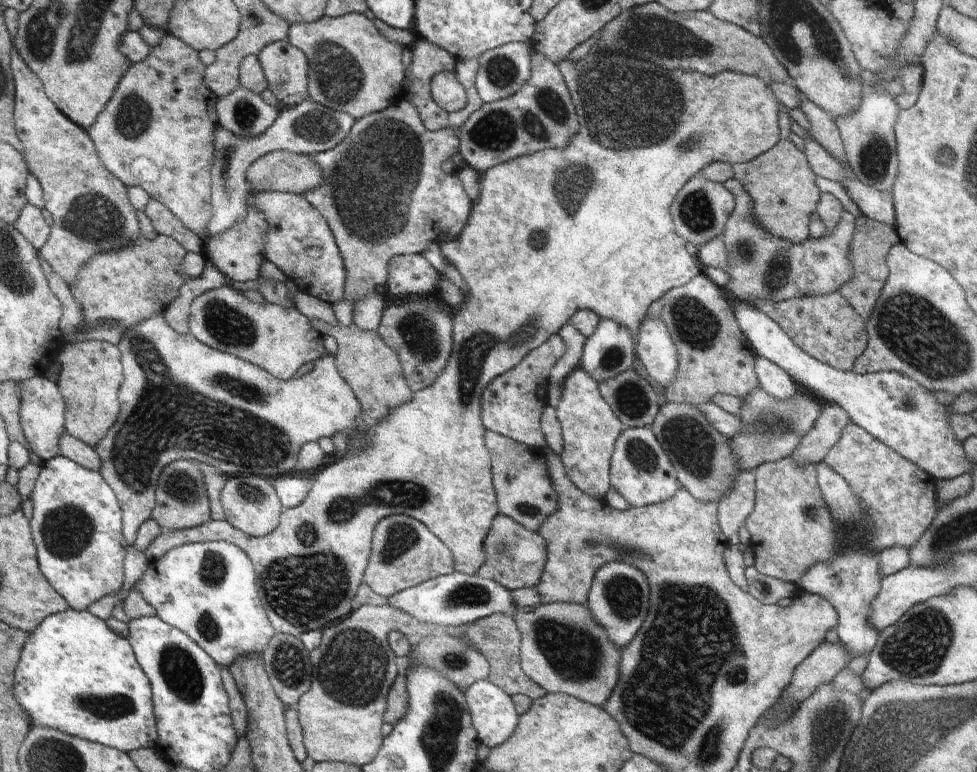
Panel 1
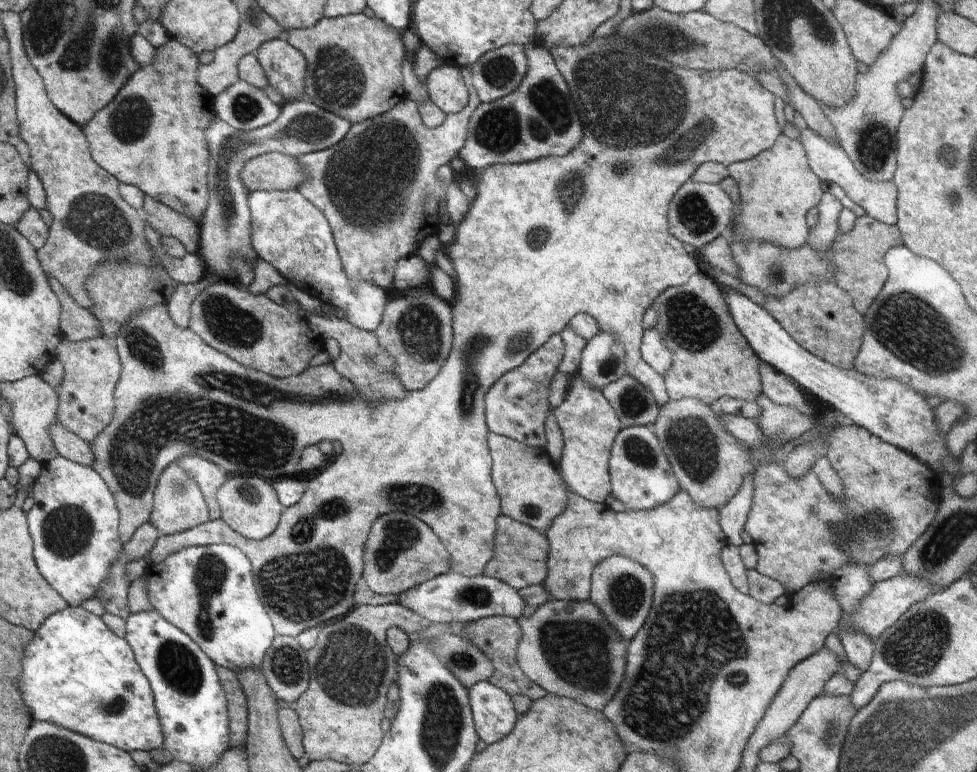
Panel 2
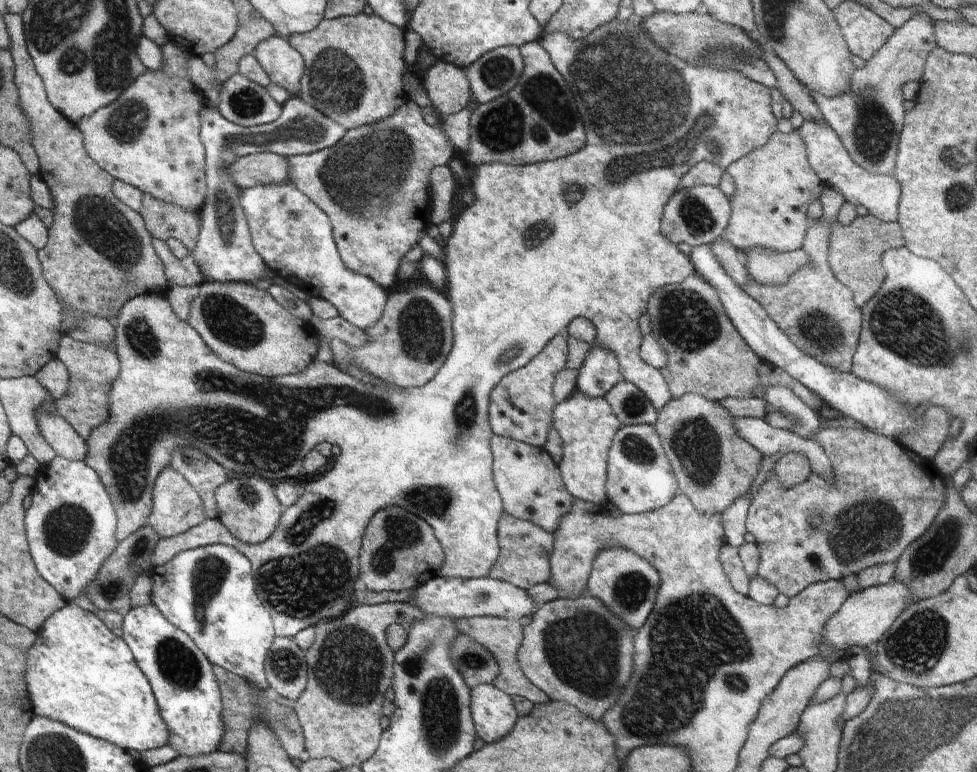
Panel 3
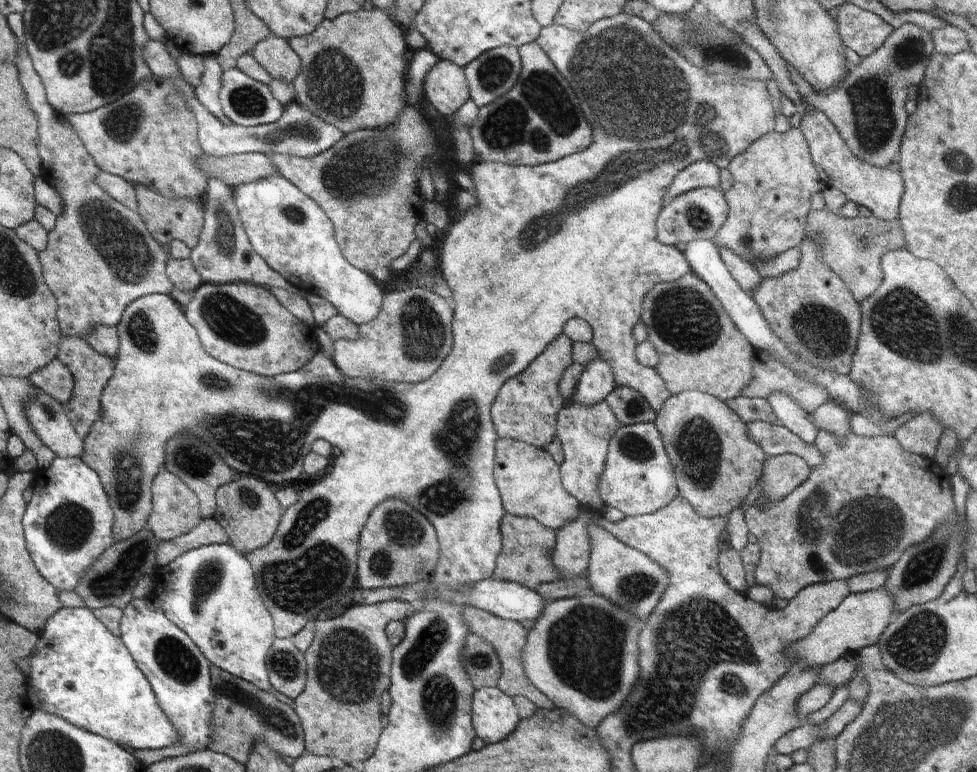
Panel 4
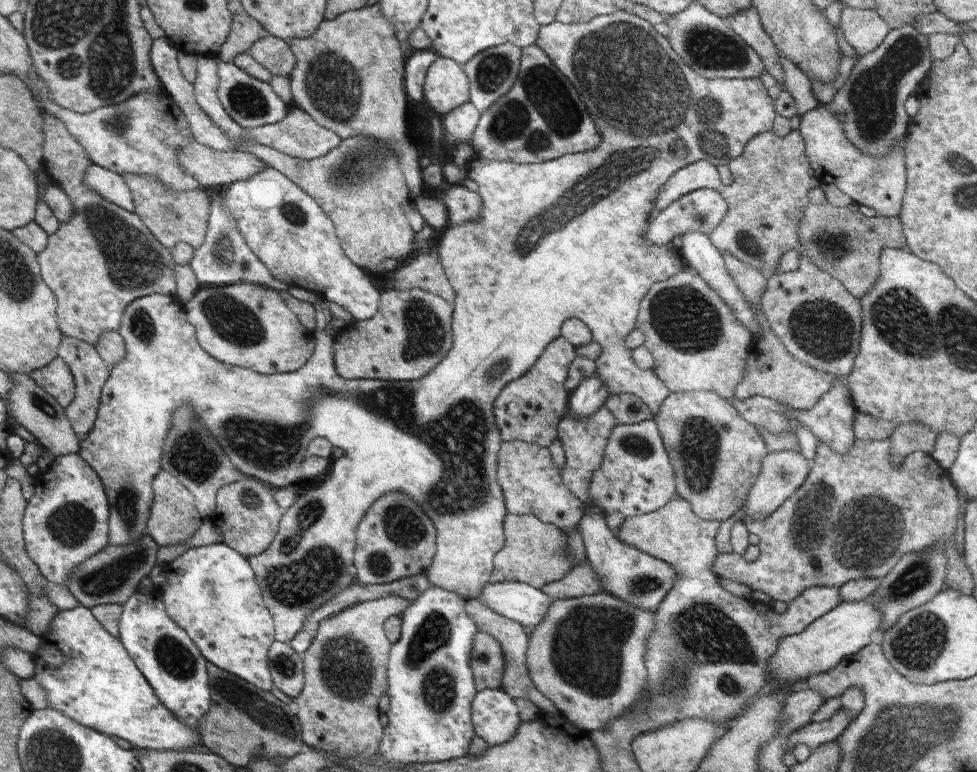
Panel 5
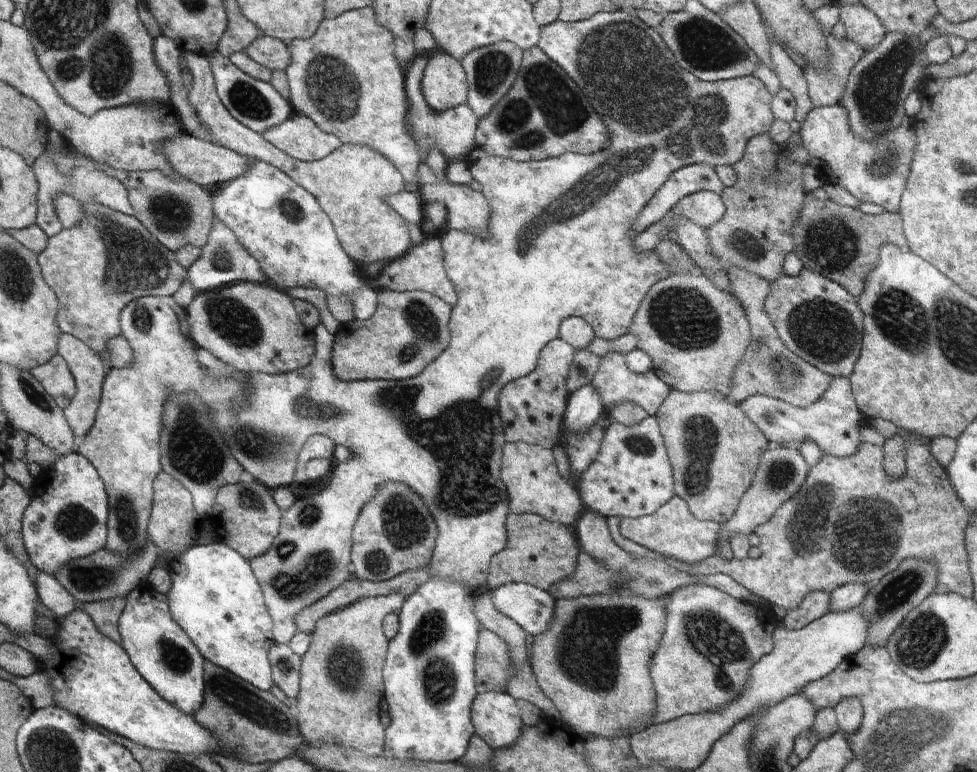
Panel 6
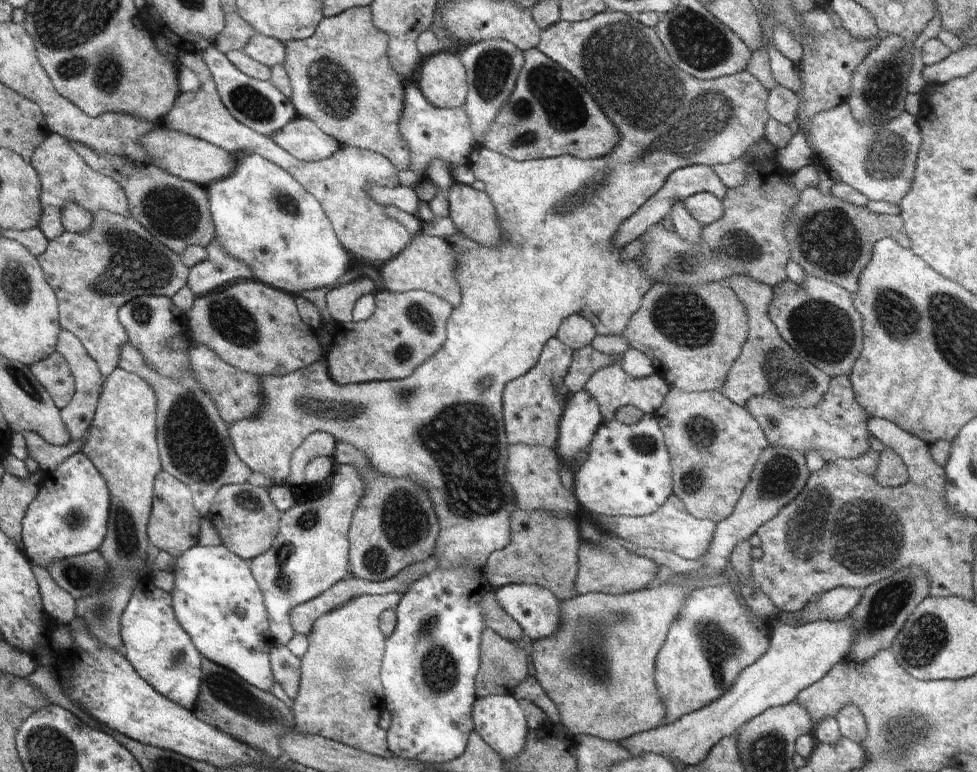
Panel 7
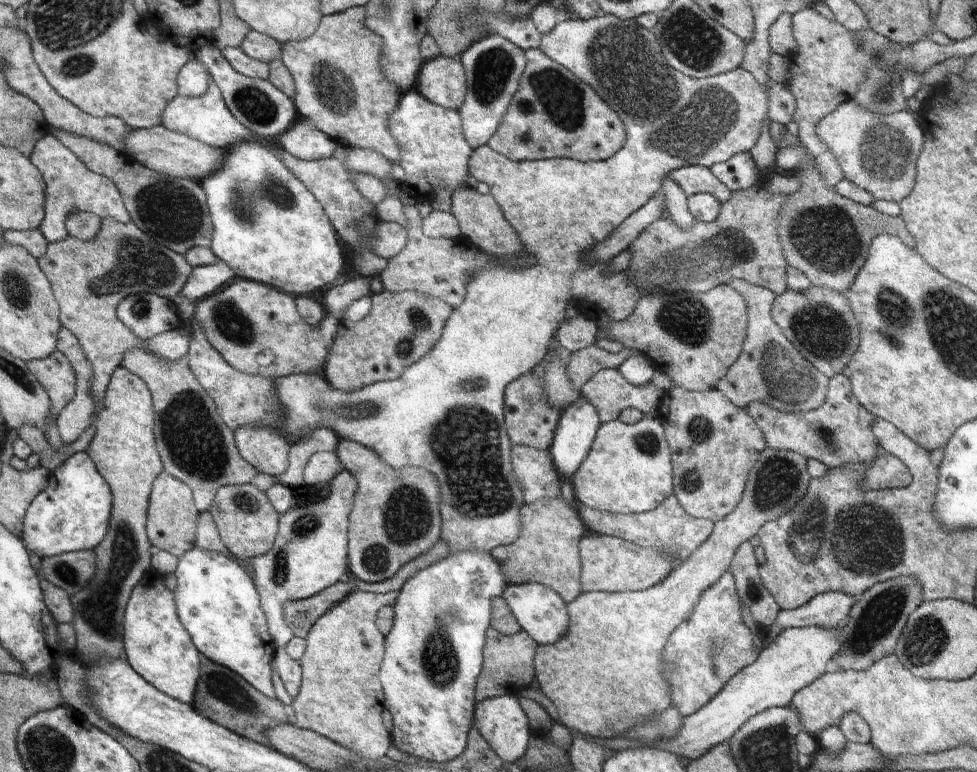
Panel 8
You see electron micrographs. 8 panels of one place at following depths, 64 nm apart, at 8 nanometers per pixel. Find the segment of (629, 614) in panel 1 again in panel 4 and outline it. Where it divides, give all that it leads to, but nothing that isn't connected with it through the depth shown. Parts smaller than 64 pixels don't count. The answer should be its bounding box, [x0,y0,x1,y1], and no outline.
[587,512,668,620]

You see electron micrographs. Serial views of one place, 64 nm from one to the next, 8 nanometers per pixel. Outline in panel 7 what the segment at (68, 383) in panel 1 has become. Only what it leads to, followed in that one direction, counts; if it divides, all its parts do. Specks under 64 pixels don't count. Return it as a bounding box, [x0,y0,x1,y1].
[56,329,103,441]

